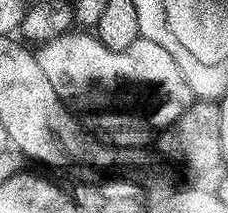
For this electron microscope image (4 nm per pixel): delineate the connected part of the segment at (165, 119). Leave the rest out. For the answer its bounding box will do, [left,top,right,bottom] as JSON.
[37,33,193,129]

